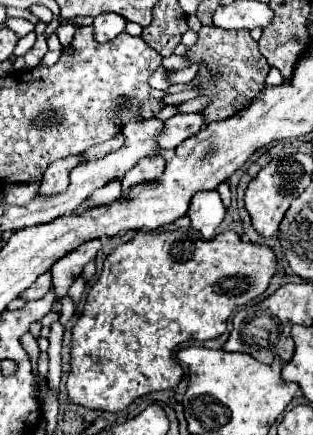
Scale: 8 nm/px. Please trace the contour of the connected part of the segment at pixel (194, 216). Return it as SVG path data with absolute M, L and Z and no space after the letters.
M218 191L196 193L192 197L188 217L190 225L202 233L204 239L212 239L216 227L222 223L226 215L226 207L218 195Z

